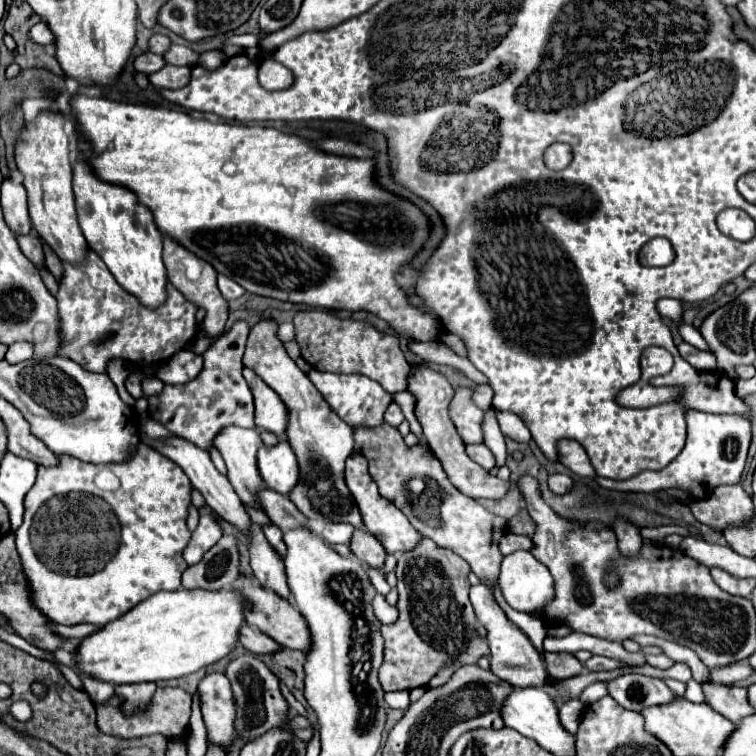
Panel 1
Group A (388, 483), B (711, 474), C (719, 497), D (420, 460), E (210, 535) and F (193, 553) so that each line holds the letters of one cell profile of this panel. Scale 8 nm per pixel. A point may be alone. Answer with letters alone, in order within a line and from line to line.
A D
B
C
E F

